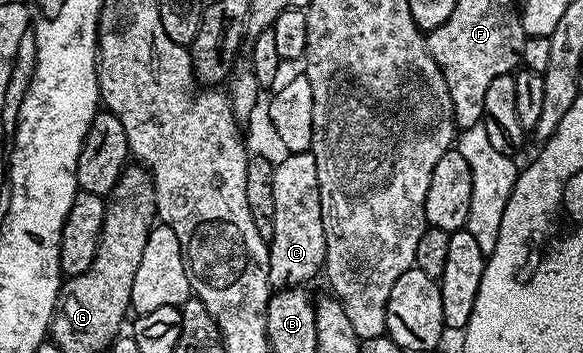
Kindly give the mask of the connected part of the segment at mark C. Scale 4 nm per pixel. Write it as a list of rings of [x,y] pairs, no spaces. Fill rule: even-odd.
[[[292,152],[275,163],[272,174],[272,199],[276,202],[274,237],[268,241],[268,278],[271,289],[305,285],[323,271],[326,263],[326,231],[322,225],[320,178],[316,178],[316,158],[309,152]]]

